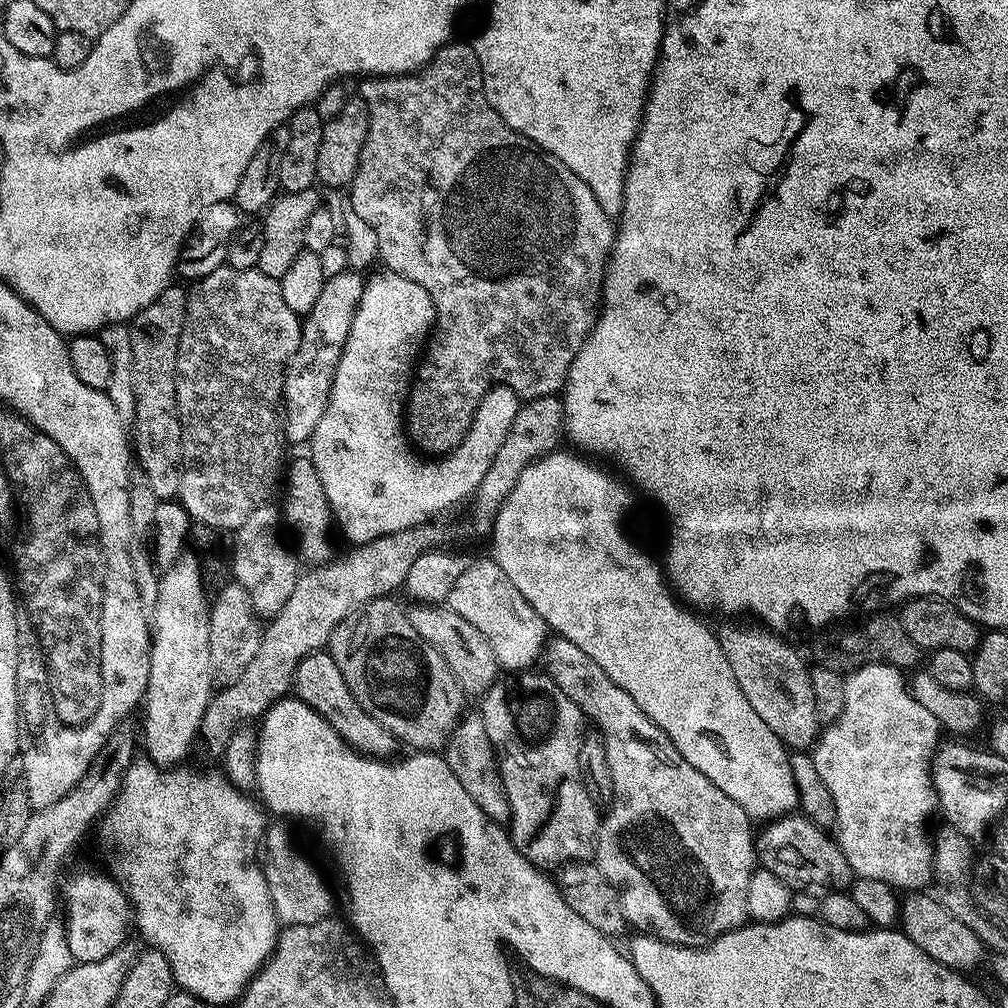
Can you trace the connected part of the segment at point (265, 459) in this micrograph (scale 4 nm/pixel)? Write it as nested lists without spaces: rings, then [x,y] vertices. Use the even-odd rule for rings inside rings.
[[[227,266],[214,270],[214,274],[206,274],[206,278],[195,281],[187,289],[188,301],[186,302],[186,322],[178,342],[178,358],[174,362],[176,370],[176,405],[178,406],[178,418],[182,426],[182,463],[180,465],[180,495],[178,501],[188,512],[188,515],[197,525],[213,530],[229,528],[235,530],[258,510],[260,504],[269,499],[272,487],[276,484],[276,475],[281,475],[284,460],[284,448],[286,449],[286,437],[282,431],[281,404],[284,395],[284,370],[292,361],[292,356],[300,345],[301,317],[294,310],[286,306],[282,298],[280,282],[262,274],[257,267],[250,270],[234,270]]]

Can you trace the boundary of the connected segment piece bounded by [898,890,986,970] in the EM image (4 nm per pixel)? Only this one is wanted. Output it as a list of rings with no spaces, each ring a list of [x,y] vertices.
[[[912,890],[908,896],[899,901],[898,904],[898,928],[905,932],[930,958],[938,963],[945,964],[948,968],[957,970],[968,970],[986,955],[986,949],[978,934],[966,922],[959,920],[956,915],[945,906],[935,895],[927,896],[929,893],[924,890]]]

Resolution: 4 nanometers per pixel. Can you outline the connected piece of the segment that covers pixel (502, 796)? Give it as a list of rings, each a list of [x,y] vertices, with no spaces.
[[[479,711],[470,712],[461,715],[460,719],[456,721],[456,728],[448,737],[448,743],[443,749],[442,755],[448,761],[450,770],[454,770],[454,778],[458,778],[458,782],[462,782],[466,794],[470,794],[470,798],[474,798],[478,810],[482,810],[482,814],[486,814],[486,818],[504,826],[511,821],[512,815],[510,814],[510,800],[506,798],[506,790],[502,786],[500,767],[496,765],[496,752],[486,734],[486,726]]]

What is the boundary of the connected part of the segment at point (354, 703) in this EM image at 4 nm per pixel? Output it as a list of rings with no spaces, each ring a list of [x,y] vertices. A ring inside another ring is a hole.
[[[321,650],[306,654],[306,658],[298,662],[298,670],[294,670],[292,688],[295,699],[306,702],[306,706],[310,706],[322,718],[326,718],[326,722],[334,726],[334,730],[344,739],[344,743],[355,748],[357,752],[380,758],[395,753],[392,751],[398,747],[396,736],[390,734],[390,730],[386,730],[386,726],[382,726],[378,718],[362,710],[358,698],[354,698],[350,686],[346,686],[346,678],[342,678],[342,670],[338,670],[338,662],[334,662],[331,652]]]

